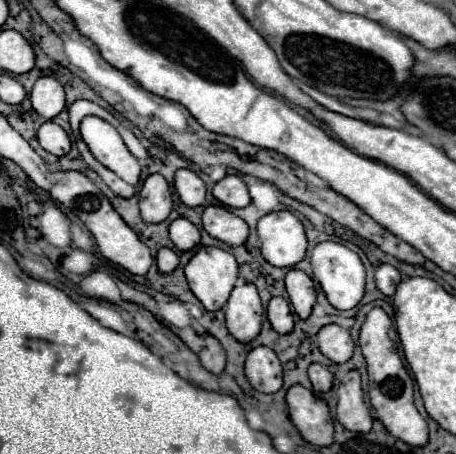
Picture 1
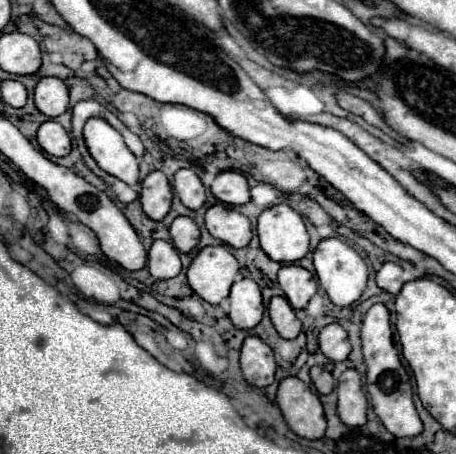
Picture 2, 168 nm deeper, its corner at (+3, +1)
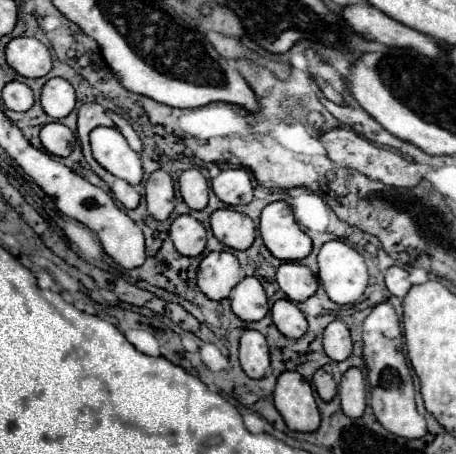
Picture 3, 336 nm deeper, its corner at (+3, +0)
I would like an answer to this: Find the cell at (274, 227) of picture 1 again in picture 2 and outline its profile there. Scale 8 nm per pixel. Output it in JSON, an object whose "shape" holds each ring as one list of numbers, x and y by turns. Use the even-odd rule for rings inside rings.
{"shape":[[287,204,263,210,257,234,263,252,275,262,297,262,309,252,309,234,303,218]]}

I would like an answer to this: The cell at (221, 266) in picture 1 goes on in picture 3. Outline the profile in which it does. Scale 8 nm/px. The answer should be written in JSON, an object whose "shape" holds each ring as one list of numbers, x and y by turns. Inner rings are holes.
{"shape":[[229,251,207,253,197,269,197,285,201,293,213,301,223,301,229,291,243,279,239,261]]}

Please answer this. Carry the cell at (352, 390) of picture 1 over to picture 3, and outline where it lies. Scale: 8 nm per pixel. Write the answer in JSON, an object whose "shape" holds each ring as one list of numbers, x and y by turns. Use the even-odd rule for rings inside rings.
{"shape":[[355,367,347,369,343,373,343,379,339,383,339,397,341,397,341,409,345,415,357,419,365,411,365,379,363,373]]}

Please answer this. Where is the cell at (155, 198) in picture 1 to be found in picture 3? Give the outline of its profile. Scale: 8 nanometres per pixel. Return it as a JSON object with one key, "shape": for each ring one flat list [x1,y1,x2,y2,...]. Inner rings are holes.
{"shape":[[155,171,149,175,147,185,145,185,145,201,149,213,157,221,165,221,171,211,173,211,173,197,175,197,175,187,173,179,165,171]]}

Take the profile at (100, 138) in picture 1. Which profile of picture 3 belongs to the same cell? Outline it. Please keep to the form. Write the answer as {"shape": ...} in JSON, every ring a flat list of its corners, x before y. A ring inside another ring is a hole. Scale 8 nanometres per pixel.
{"shape":[[95,127,91,131,91,149,95,161,111,175,139,185,143,177,139,155,125,143,125,137,115,127]]}

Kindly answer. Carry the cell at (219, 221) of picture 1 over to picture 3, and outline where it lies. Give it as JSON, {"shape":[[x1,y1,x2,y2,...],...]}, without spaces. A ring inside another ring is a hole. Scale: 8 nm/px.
{"shape":[[217,209,211,215,211,231,213,235,231,249,245,251,251,247,255,239,255,223,251,217,235,211,235,209]]}

